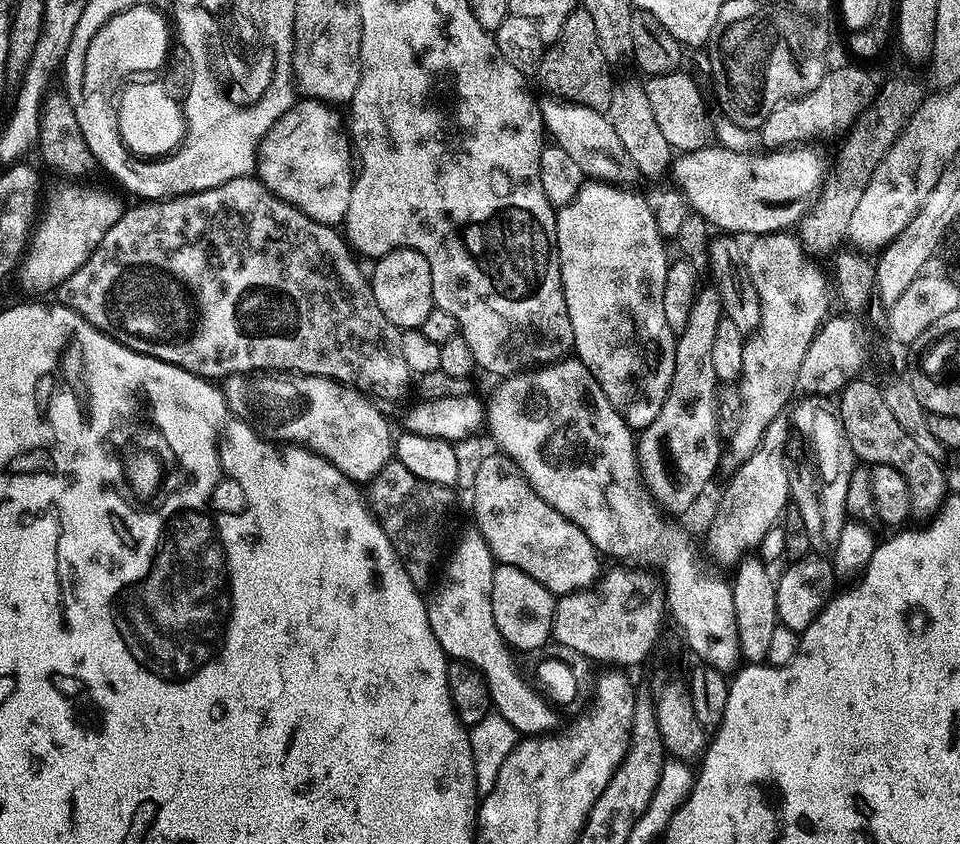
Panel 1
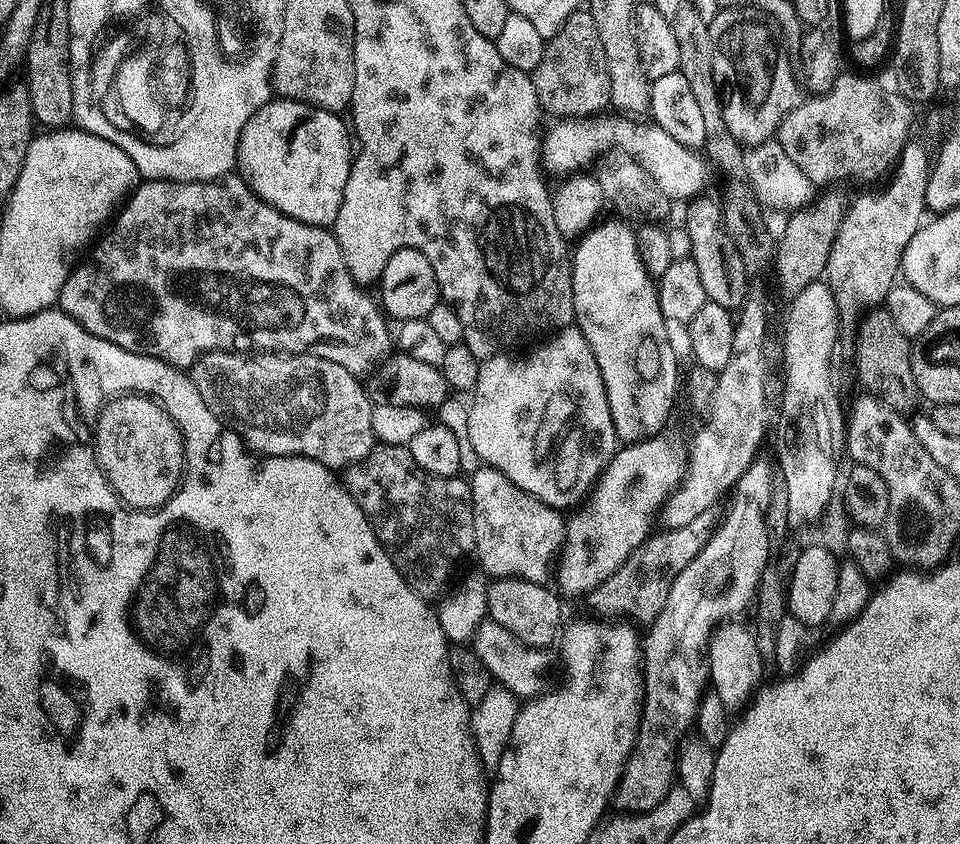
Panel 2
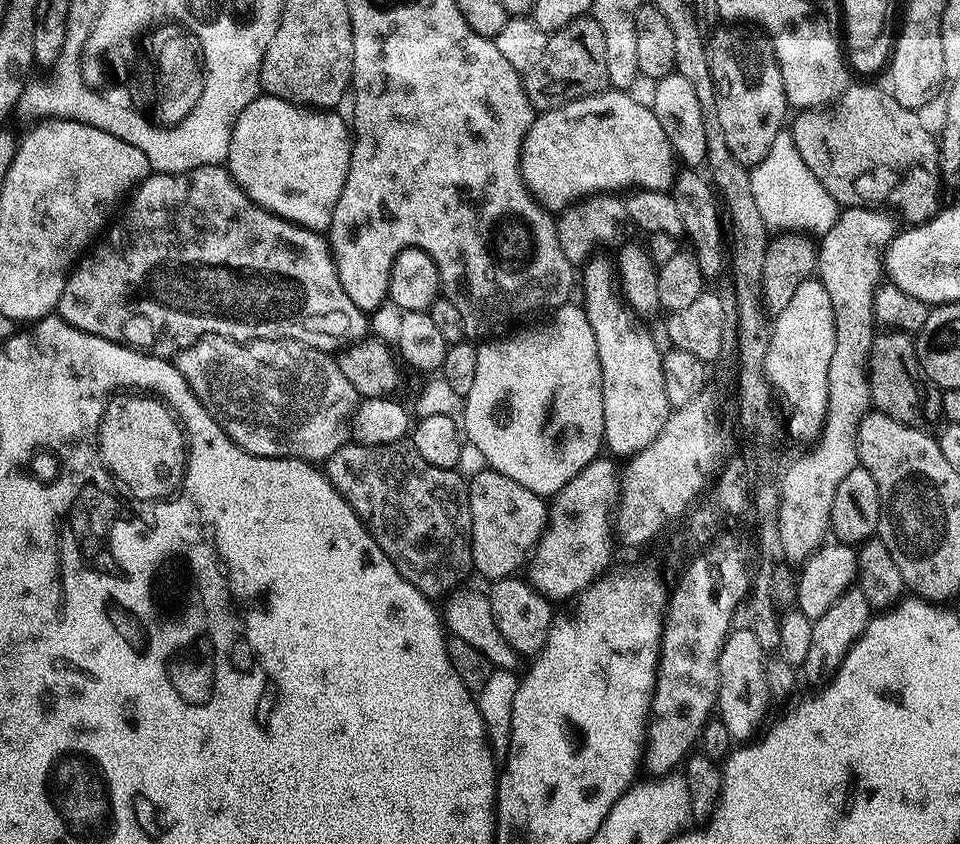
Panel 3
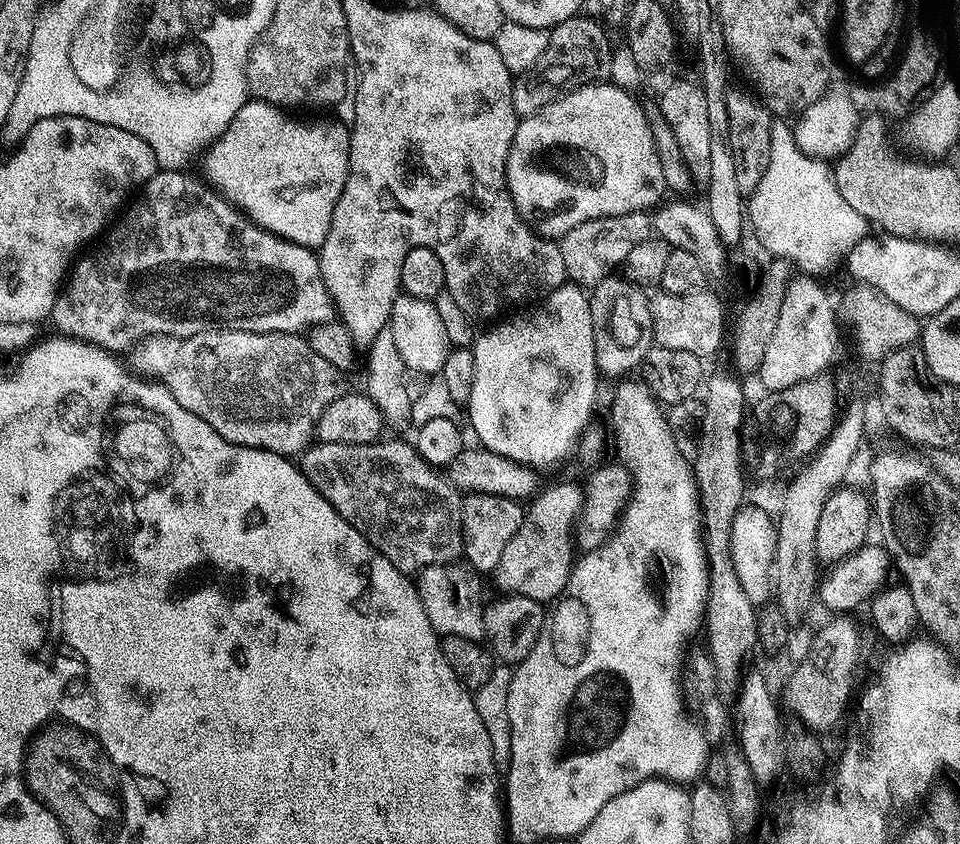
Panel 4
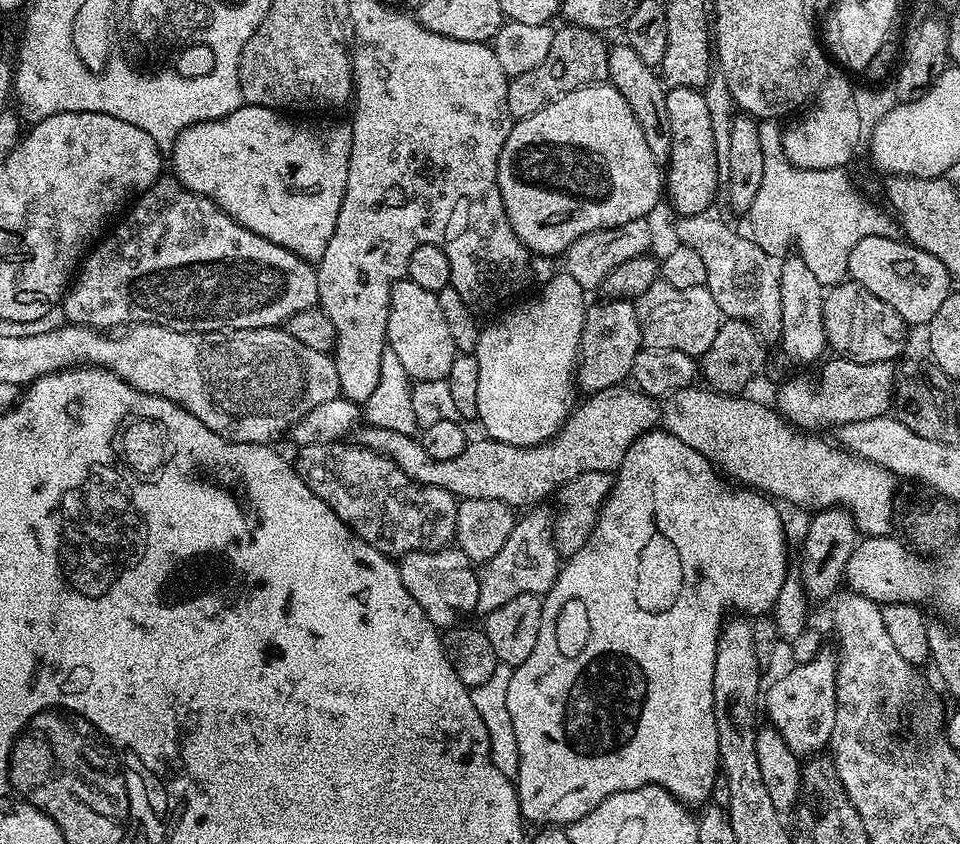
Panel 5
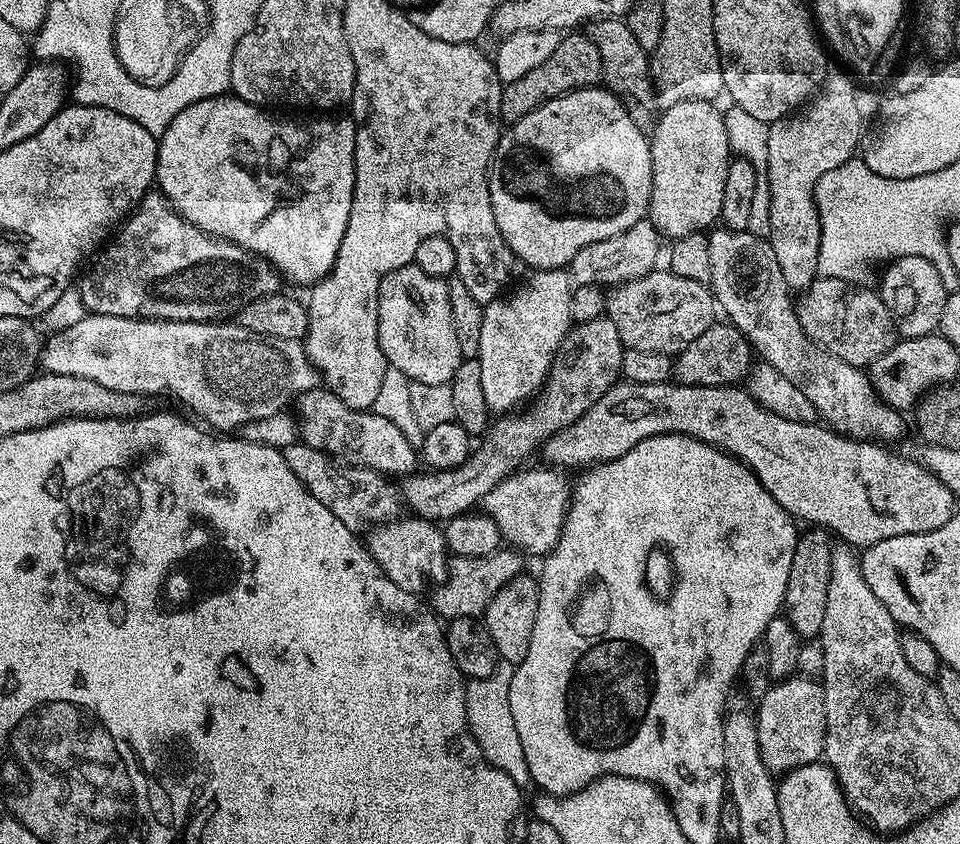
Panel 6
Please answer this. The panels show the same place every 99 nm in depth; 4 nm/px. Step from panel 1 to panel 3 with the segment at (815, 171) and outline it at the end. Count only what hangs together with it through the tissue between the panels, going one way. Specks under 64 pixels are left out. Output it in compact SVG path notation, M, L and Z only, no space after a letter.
M605 90L596 92L593 96L584 96L581 100L570 100L560 108L549 108L546 112L541 112L535 117L530 126L530 130L524 139L524 145L520 151L520 173L524 179L524 185L528 188L530 195L536 199L543 208L548 209L553 214L559 214L566 208L572 207L573 204L597 194L620 194L625 190L654 190L655 192L668 192L676 182L678 171L678 160L672 150L671 142L666 138L666 130L662 130L662 122L653 114L651 107L644 104L634 97L628 96L624 90Z

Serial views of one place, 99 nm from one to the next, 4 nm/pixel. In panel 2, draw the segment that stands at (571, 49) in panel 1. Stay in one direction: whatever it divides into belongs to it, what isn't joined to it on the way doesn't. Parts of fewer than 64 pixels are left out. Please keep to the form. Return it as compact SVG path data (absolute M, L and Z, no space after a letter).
M581 10L566 18L562 30L545 43L542 62L530 75L541 109L556 116L552 118L592 118L611 105L606 53L602 51L598 22L594 22L591 11Z

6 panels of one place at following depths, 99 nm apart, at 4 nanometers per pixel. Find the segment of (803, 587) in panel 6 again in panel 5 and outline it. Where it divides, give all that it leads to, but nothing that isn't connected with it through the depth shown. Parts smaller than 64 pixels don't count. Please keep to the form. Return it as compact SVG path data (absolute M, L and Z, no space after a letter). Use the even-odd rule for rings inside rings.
M821 508L804 532L804 545L800 548L798 575L809 601L831 601L845 583L844 571L858 543L856 524L844 508ZM841 584L841 588L840 588ZM840 588L840 589L839 589Z

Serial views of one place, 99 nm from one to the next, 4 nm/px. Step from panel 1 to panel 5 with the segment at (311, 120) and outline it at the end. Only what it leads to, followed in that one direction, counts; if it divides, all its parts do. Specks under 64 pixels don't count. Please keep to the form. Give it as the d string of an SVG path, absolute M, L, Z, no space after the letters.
M244 104L238 110L226 114L217 120L207 120L191 124L177 140L170 145L172 152L172 168L177 180L182 182L190 190L210 198L216 203L227 216L232 216L239 224L246 226L254 234L298 254L302 259L309 262L318 262L322 254L326 254L326 246L334 234L334 226L338 222L338 210L342 210L342 198L346 194L346 178L348 177L348 167L350 166L350 146L352 145L351 123L344 124L299 124L296 120L287 120L287 115L281 114L277 109Z

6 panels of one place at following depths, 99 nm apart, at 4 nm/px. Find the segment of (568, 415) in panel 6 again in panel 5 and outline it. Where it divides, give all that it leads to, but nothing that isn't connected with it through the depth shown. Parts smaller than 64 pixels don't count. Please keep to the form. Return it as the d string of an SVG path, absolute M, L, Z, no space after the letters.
M603 299L585 309L577 385L585 393L600 392L621 385L630 375L634 358L643 345L635 303L629 299Z

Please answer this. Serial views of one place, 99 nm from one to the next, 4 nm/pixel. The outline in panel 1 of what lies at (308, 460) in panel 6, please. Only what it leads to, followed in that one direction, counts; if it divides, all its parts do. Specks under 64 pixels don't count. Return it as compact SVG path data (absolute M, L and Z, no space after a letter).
M395 458L382 466L382 470L378 470L367 488L366 503L382 526L386 538L390 538L394 550L404 564L406 574L410 574L410 582L414 582L418 589L427 589L427 584L431 582L435 572L437 575L438 565L445 555L444 539L448 536L448 523L451 522L452 511L456 508L457 493L449 485L426 482L410 474L410 470L406 470L406 466L402 466L402 462Z

